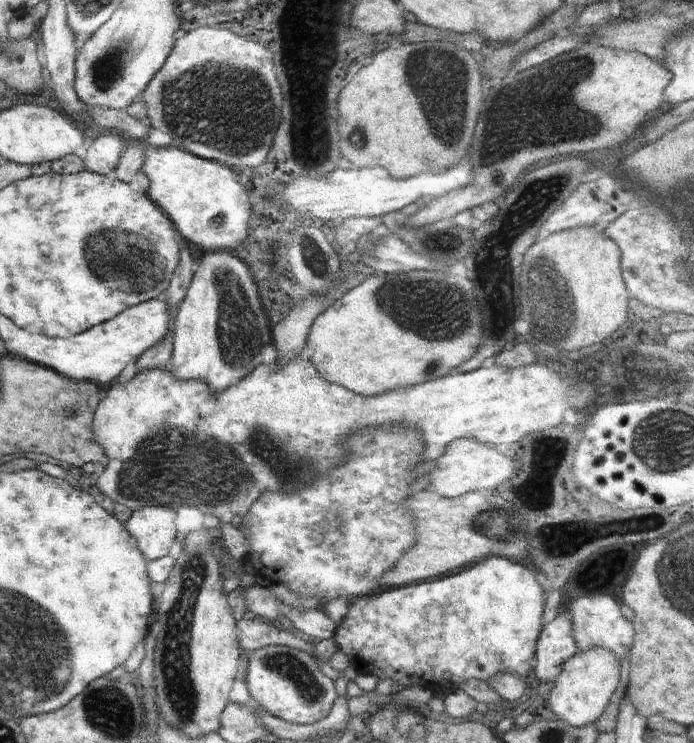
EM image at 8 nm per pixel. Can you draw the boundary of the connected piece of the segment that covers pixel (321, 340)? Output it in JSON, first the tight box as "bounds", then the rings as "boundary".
{"bounds":[308,269,483,396],"boundary":[[[446,269],[436,272],[436,270],[419,270],[408,271],[405,273],[372,273],[368,272],[361,281],[358,281],[354,286],[342,292],[338,298],[332,300],[325,310],[322,310],[316,316],[308,334],[309,345],[311,351],[308,359],[317,366],[321,372],[321,377],[341,384],[345,389],[364,396],[376,396],[385,392],[396,389],[407,389],[425,383],[431,380],[436,380],[440,377],[445,377],[448,374],[457,370],[464,361],[467,361],[479,347],[483,334],[482,328],[482,309],[476,299],[473,282],[468,277],[460,275],[448,274]]]}

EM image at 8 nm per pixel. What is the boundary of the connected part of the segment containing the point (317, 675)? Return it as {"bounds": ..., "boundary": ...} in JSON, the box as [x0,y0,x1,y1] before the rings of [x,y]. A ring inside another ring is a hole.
{"bounds":[242,645,337,725],"boundary":[[[270,645],[247,654],[247,669],[242,681],[246,684],[253,703],[276,718],[297,725],[311,725],[322,720],[330,712],[337,697],[335,681],[323,673],[312,655],[284,645]]]}

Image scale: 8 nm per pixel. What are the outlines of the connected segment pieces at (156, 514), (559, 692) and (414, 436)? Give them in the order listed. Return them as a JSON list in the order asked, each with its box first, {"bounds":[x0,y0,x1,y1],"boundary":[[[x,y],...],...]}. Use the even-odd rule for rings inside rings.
[{"bounds":[125,506,178,561],"boundary":[[[164,506],[142,507],[132,510],[125,522],[126,530],[137,540],[147,561],[168,555],[170,547],[178,540],[174,511]]]},{"bounds":[545,647,621,727],"boundary":[[[596,647],[578,651],[564,664],[554,688],[545,703],[562,721],[579,727],[594,723],[604,712],[612,694],[616,692],[621,679],[621,662],[609,650]]]},{"bounds":[241,427,423,604],"boundary":[[[383,427],[373,431],[366,428],[364,431],[355,433],[352,437],[345,441],[345,447],[349,448],[350,462],[342,468],[336,468],[330,472],[328,478],[322,478],[316,486],[312,488],[304,488],[292,496],[282,496],[282,494],[264,494],[262,498],[259,498],[253,505],[252,510],[249,509],[249,513],[242,517],[245,520],[246,527],[241,530],[248,541],[252,545],[251,551],[247,554],[245,562],[253,566],[254,572],[260,574],[271,580],[270,584],[275,582],[281,582],[281,585],[288,585],[293,596],[293,600],[297,600],[297,597],[320,597],[323,604],[334,598],[340,598],[344,601],[352,602],[352,598],[356,596],[366,596],[370,594],[374,588],[378,588],[378,580],[380,576],[412,546],[415,537],[415,526],[412,524],[412,518],[410,514],[406,512],[406,508],[402,506],[402,502],[407,500],[408,487],[411,483],[416,481],[412,478],[413,467],[422,462],[421,454],[423,453],[423,441],[421,435],[415,429],[406,429],[405,427]]]}]

